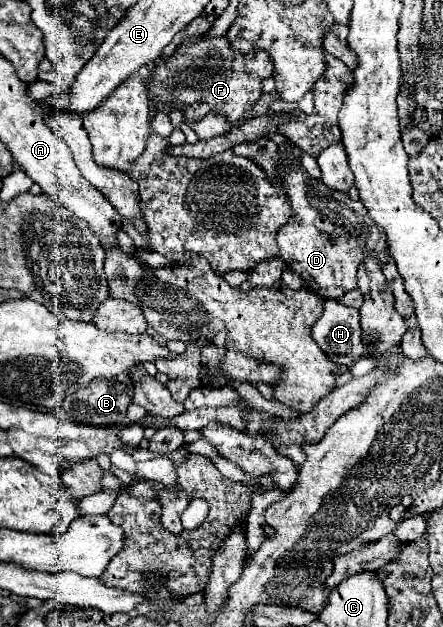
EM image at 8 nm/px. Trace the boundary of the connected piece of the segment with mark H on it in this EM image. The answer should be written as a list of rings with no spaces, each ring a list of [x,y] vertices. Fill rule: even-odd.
[[[333,299],[325,301],[325,311],[313,325],[313,339],[335,365],[351,365],[365,353],[359,311]]]

